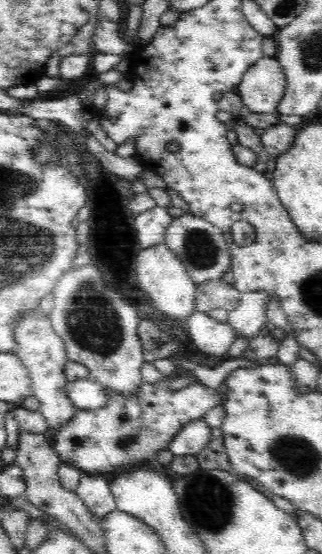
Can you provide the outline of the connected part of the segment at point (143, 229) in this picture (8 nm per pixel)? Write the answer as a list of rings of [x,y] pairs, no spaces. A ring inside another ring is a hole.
[[[156,207],[136,216],[134,224],[140,247],[143,249],[164,244],[166,230],[173,222],[175,214],[172,209]]]

